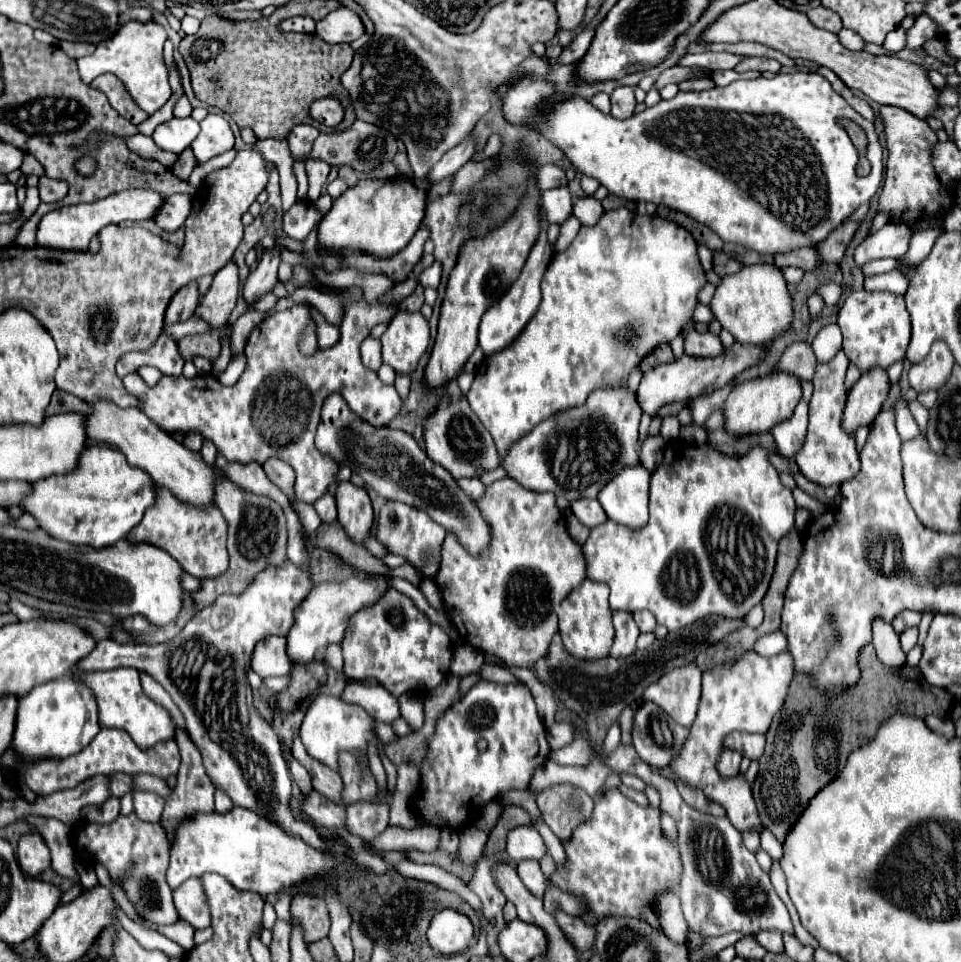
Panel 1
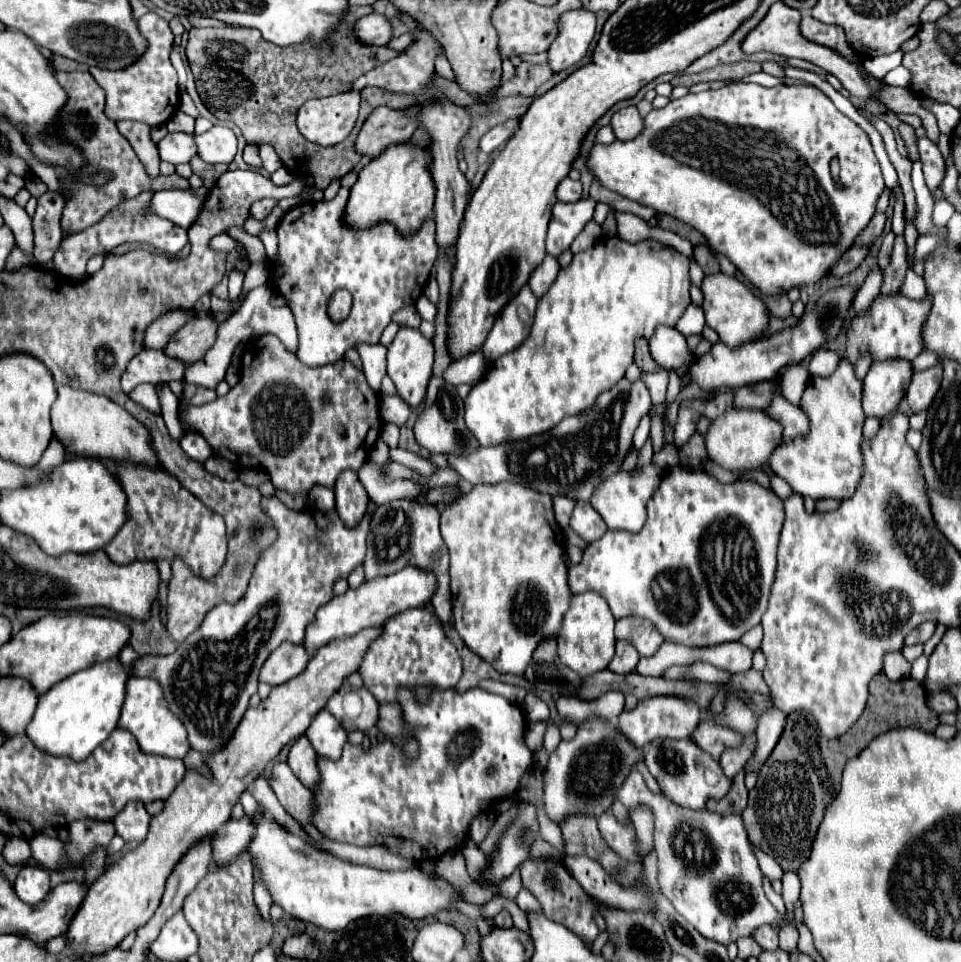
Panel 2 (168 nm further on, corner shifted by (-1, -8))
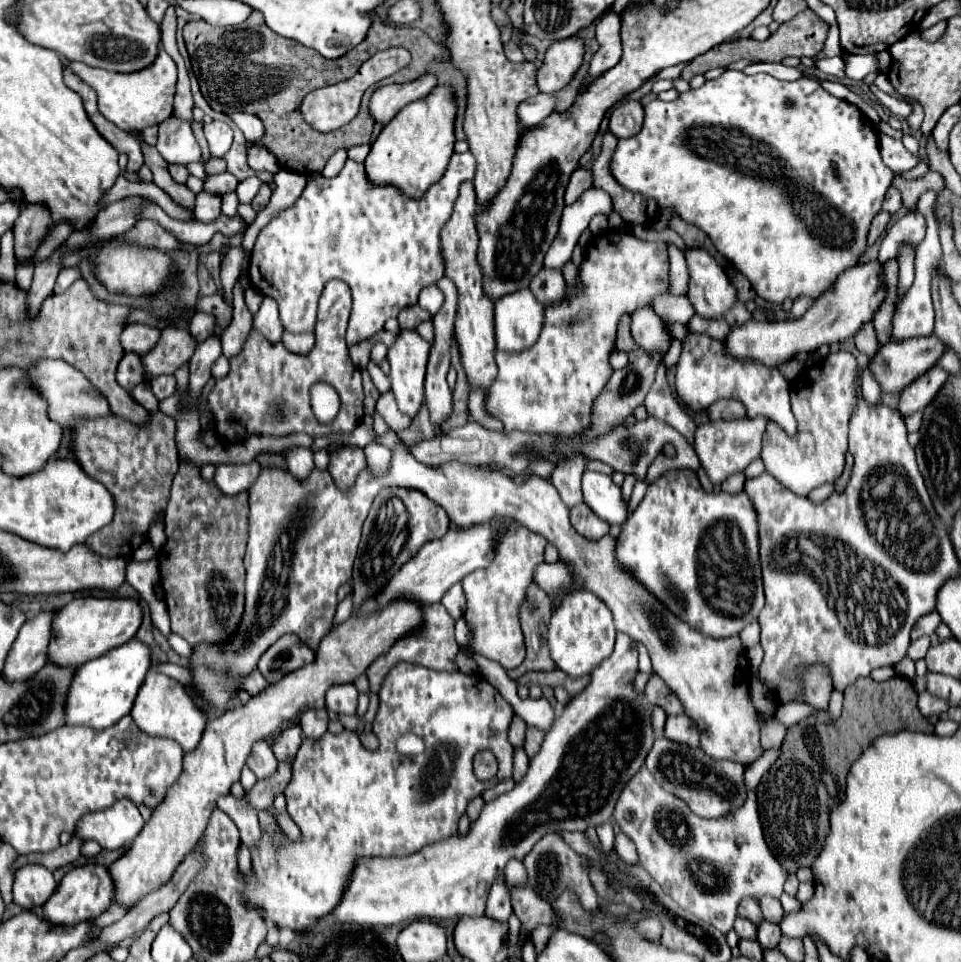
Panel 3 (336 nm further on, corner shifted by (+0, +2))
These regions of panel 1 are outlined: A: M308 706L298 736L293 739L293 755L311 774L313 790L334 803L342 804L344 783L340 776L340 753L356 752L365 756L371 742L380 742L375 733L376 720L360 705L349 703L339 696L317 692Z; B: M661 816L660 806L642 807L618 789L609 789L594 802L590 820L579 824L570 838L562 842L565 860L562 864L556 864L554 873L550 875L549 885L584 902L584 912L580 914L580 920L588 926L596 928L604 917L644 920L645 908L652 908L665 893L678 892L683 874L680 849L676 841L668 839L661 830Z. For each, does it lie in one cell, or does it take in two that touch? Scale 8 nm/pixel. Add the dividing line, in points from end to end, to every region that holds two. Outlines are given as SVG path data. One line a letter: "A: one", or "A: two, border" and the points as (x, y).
A: two, border (298, 735), (303, 748), (308, 754), (339, 772)
B: one

